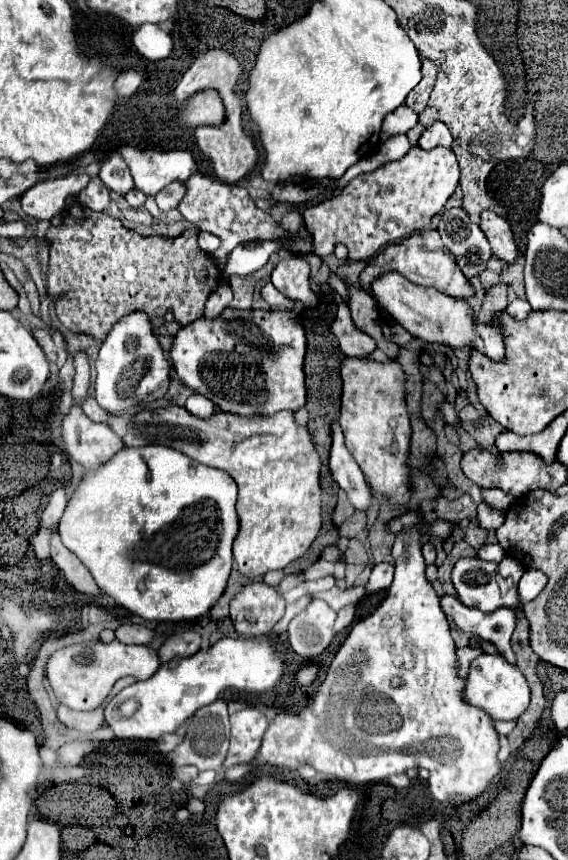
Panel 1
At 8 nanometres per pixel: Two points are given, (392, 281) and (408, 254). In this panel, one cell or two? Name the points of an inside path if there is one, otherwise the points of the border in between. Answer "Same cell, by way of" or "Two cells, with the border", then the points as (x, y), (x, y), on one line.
Two cells, with the border (369, 292), (370, 285), (388, 271), (398, 271), (398, 273), (401, 273), (412, 283), (434, 287), (434, 289)

